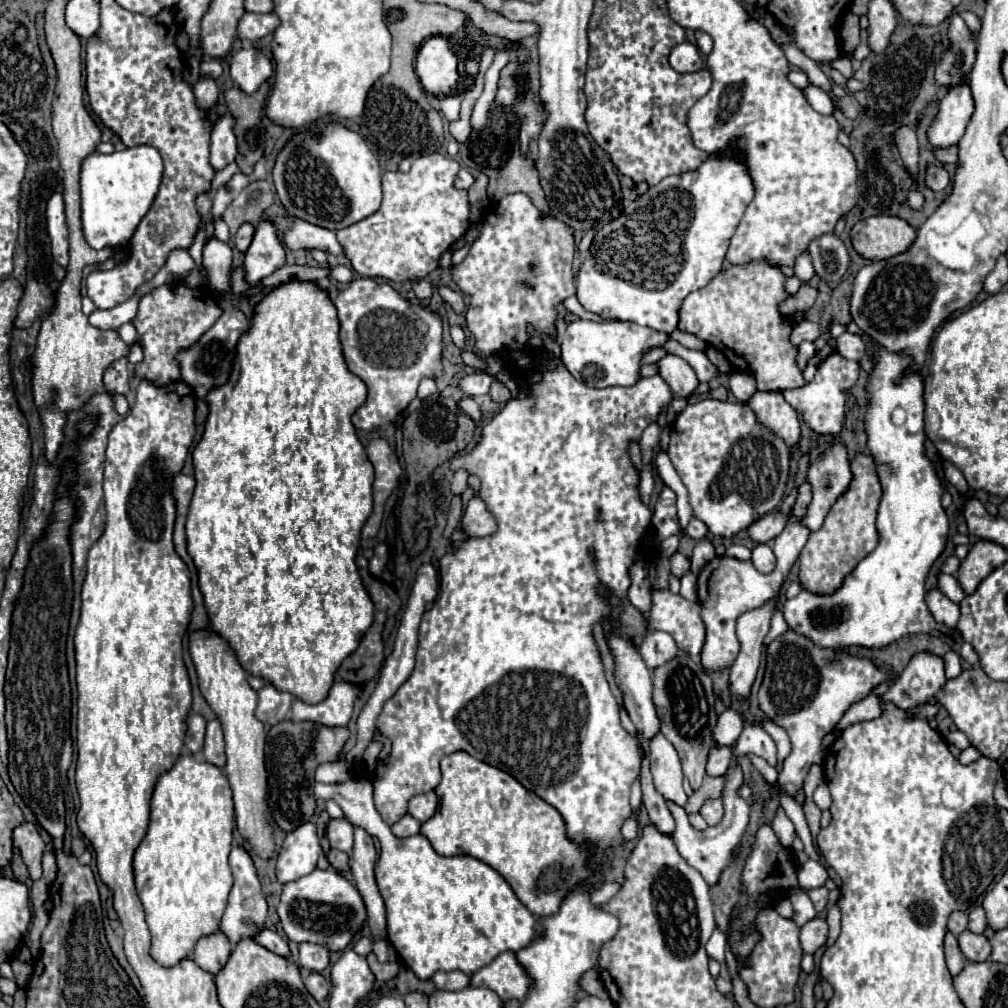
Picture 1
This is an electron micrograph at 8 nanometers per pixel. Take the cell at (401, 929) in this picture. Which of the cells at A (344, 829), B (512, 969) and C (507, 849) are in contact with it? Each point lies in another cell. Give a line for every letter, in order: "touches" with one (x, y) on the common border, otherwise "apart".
A: touches (348, 820)
B: touches (491, 960)
C: touches (487, 865)

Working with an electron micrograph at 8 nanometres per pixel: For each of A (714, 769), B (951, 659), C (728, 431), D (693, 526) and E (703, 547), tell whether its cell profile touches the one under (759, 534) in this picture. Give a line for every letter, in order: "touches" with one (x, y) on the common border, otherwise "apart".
A: apart
B: apart
C: touches (760, 517)
D: apart
E: apart

